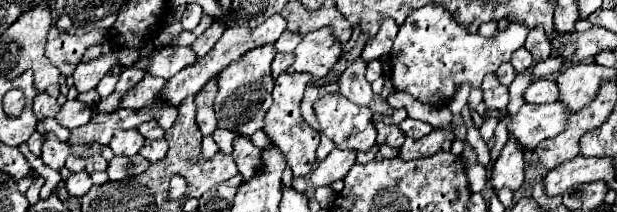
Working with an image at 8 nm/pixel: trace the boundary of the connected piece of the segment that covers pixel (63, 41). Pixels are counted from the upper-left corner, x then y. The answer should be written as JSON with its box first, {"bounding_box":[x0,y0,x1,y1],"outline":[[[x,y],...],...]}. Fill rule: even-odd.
{"bounding_box":[46,26,106,76],"outline":[[[52,26],[48,32],[48,42],[46,42],[46,58],[60,70],[60,74],[72,76],[82,54],[90,46],[102,44],[104,38],[106,38],[104,30],[94,30],[84,36],[70,36],[70,34],[58,32],[58,28]]]}

